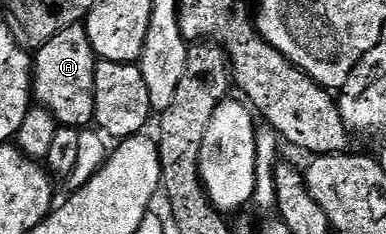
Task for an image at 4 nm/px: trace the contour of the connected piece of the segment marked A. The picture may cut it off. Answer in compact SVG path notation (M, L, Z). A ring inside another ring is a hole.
M84 23L67 26L67 30L59 30L55 38L47 41L42 48L36 49L31 60L31 96L40 107L45 108L57 119L58 125L66 128L84 129L94 123L95 110L95 70L99 58L94 54L89 35Z

